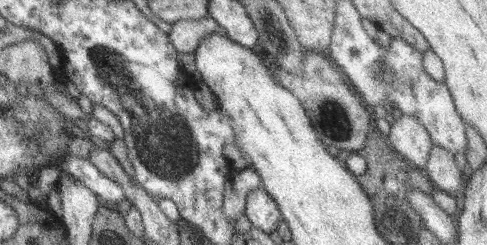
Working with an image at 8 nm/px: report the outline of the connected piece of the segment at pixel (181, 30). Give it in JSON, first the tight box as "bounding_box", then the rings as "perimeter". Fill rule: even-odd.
{"bounding_box":[167,16,226,52],"perimeter":[[[210,16],[200,19],[185,19],[172,24],[167,35],[177,52],[194,52],[194,50],[211,34],[226,36],[226,30]]]}

